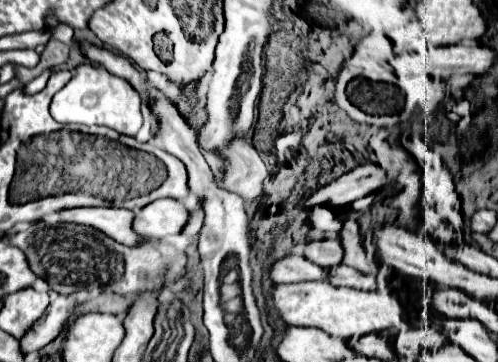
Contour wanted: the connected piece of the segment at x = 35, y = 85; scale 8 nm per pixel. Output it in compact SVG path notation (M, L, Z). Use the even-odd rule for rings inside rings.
M45 71L45 73L39 75L37 79L29 81L29 83L23 87L23 93L37 93L37 91L41 91L41 89L45 87L45 83L47 83L47 77L49 77L49 71Z

